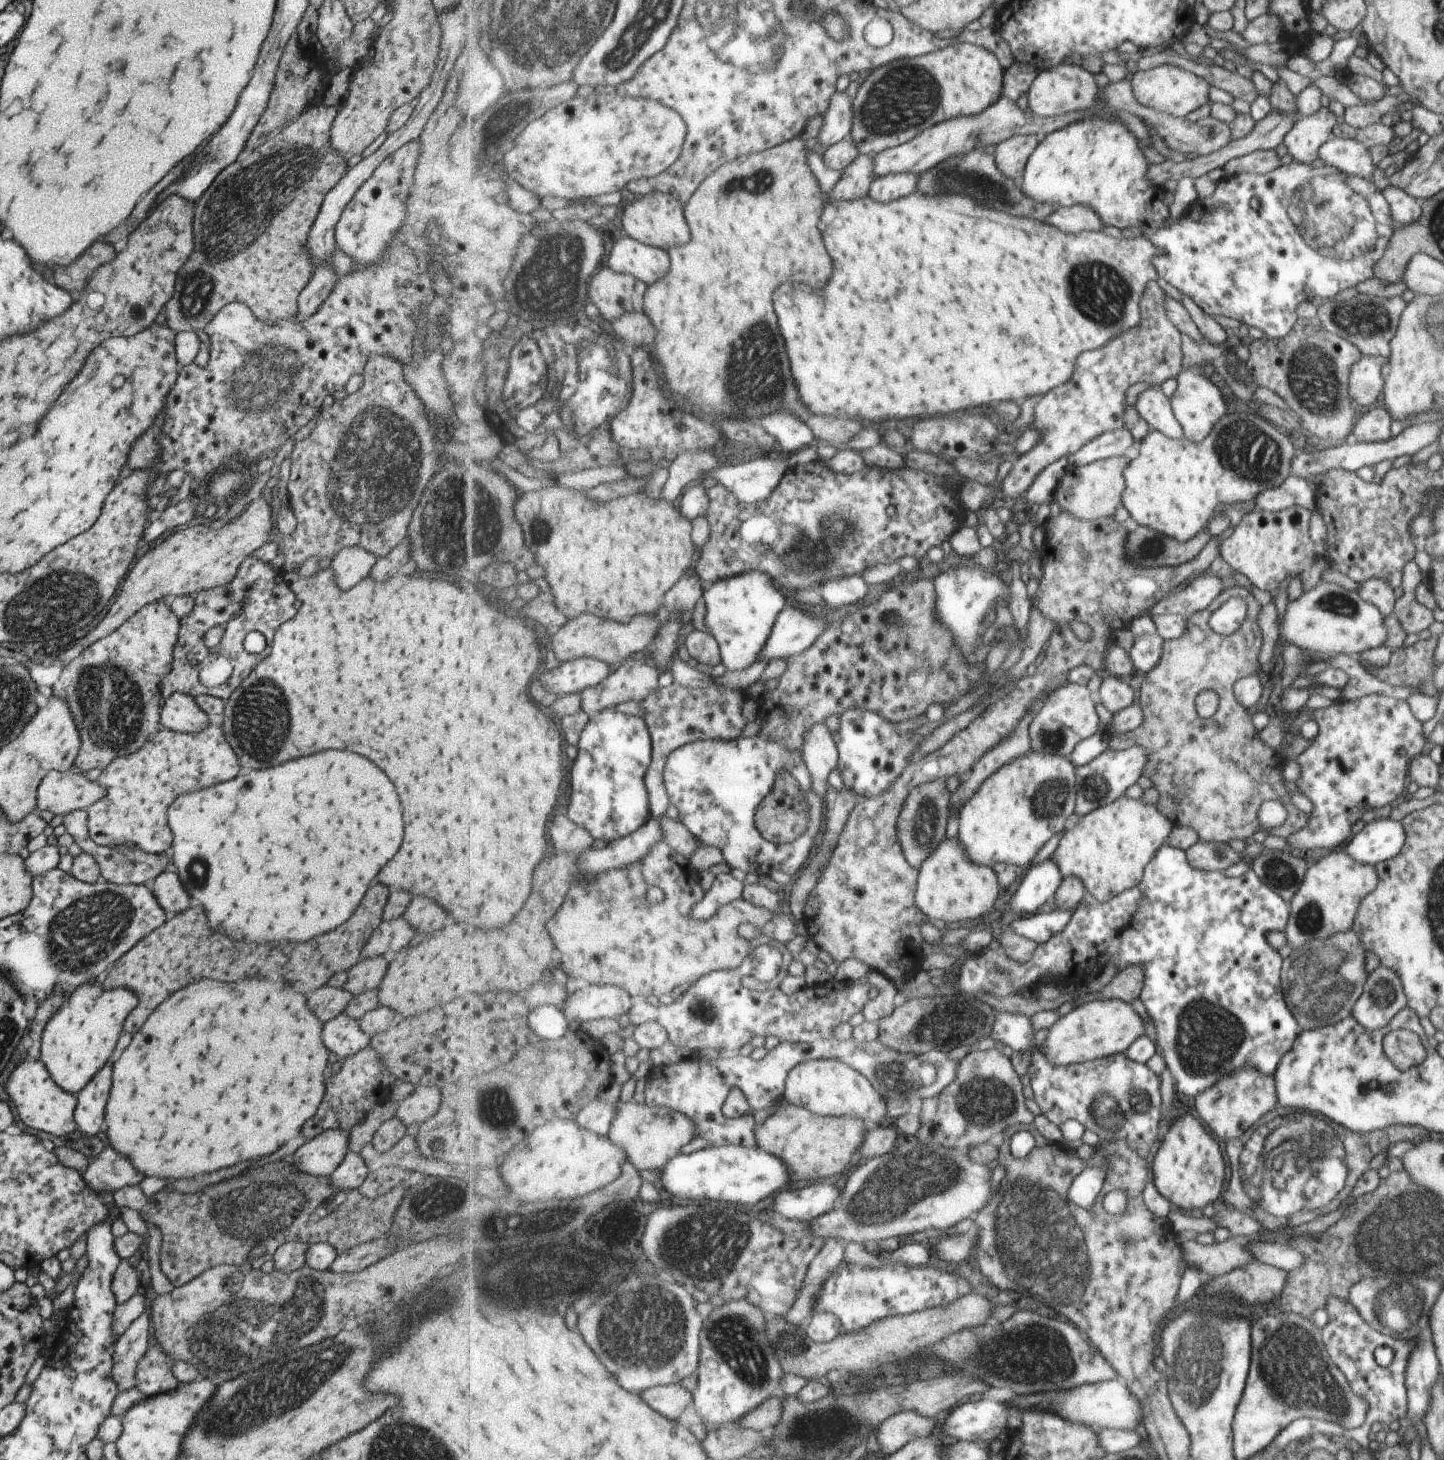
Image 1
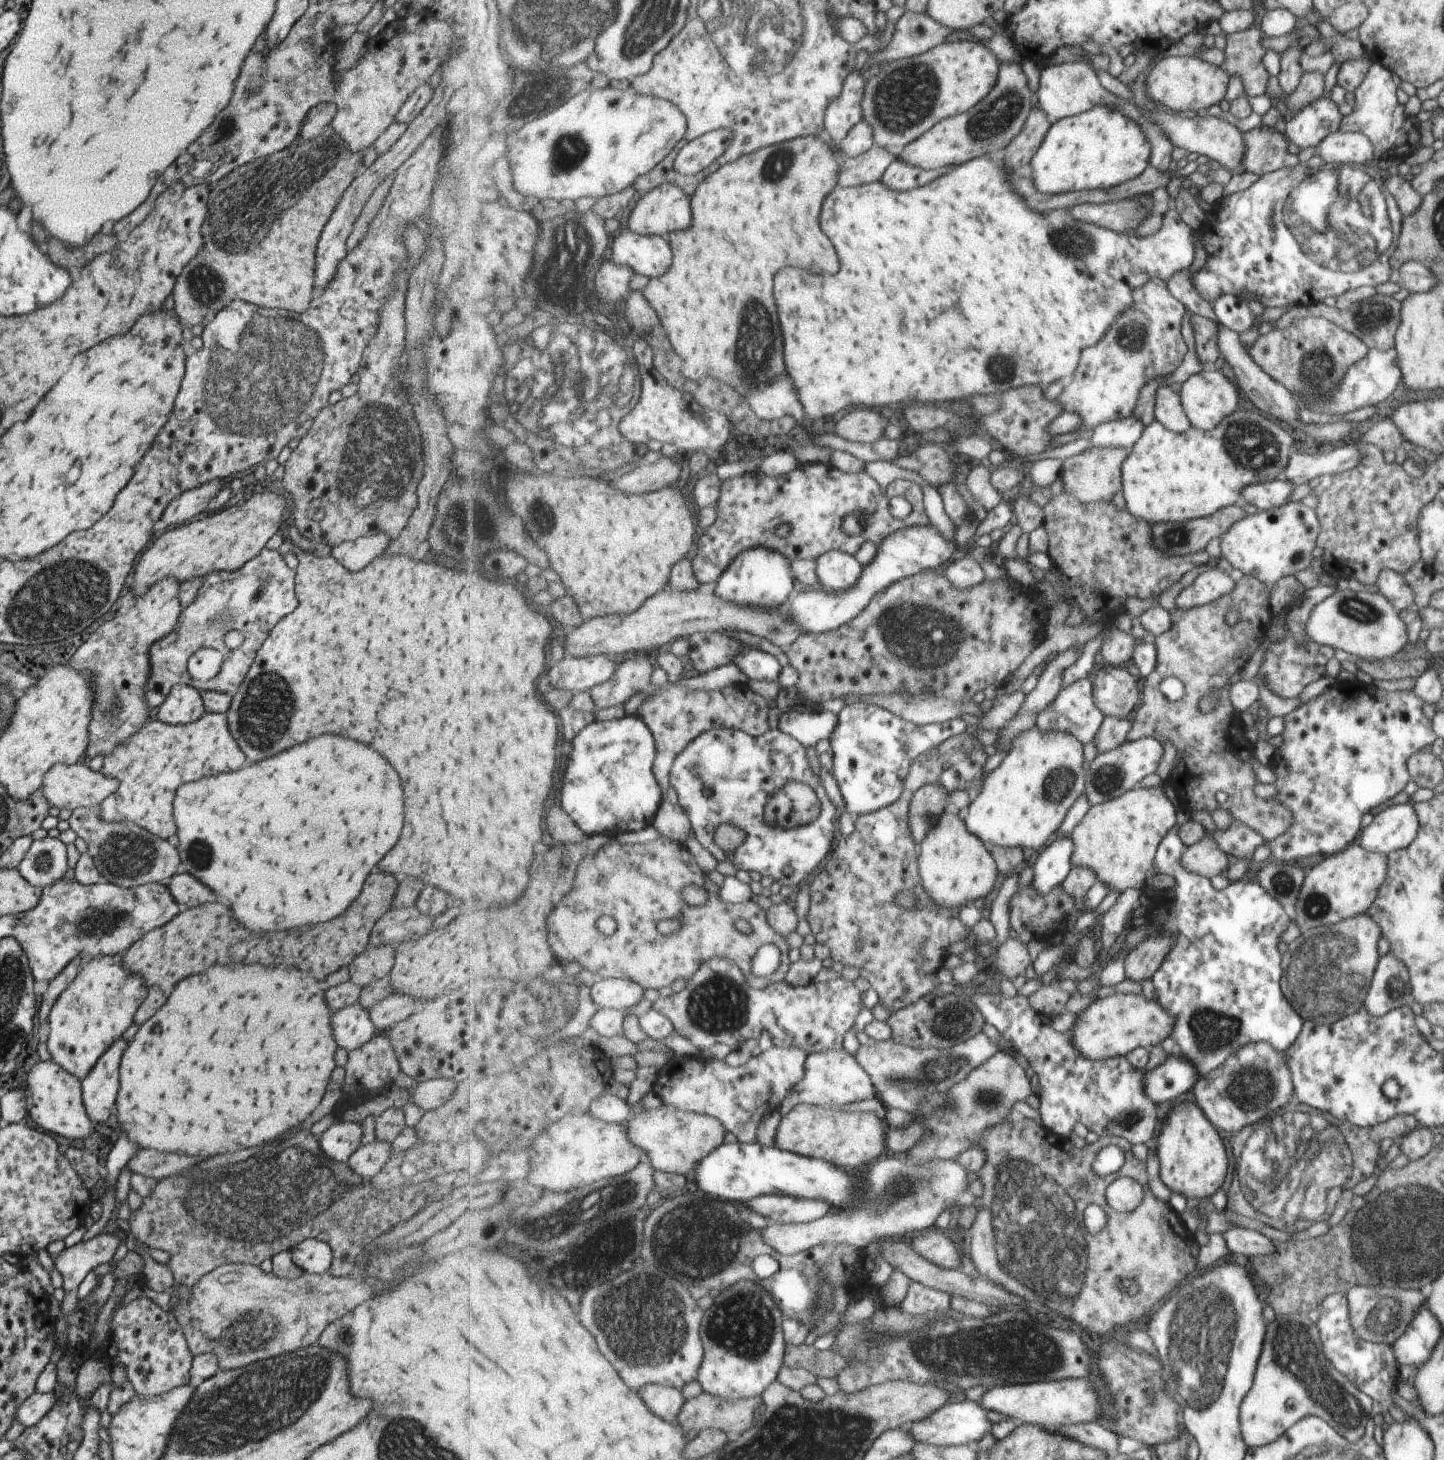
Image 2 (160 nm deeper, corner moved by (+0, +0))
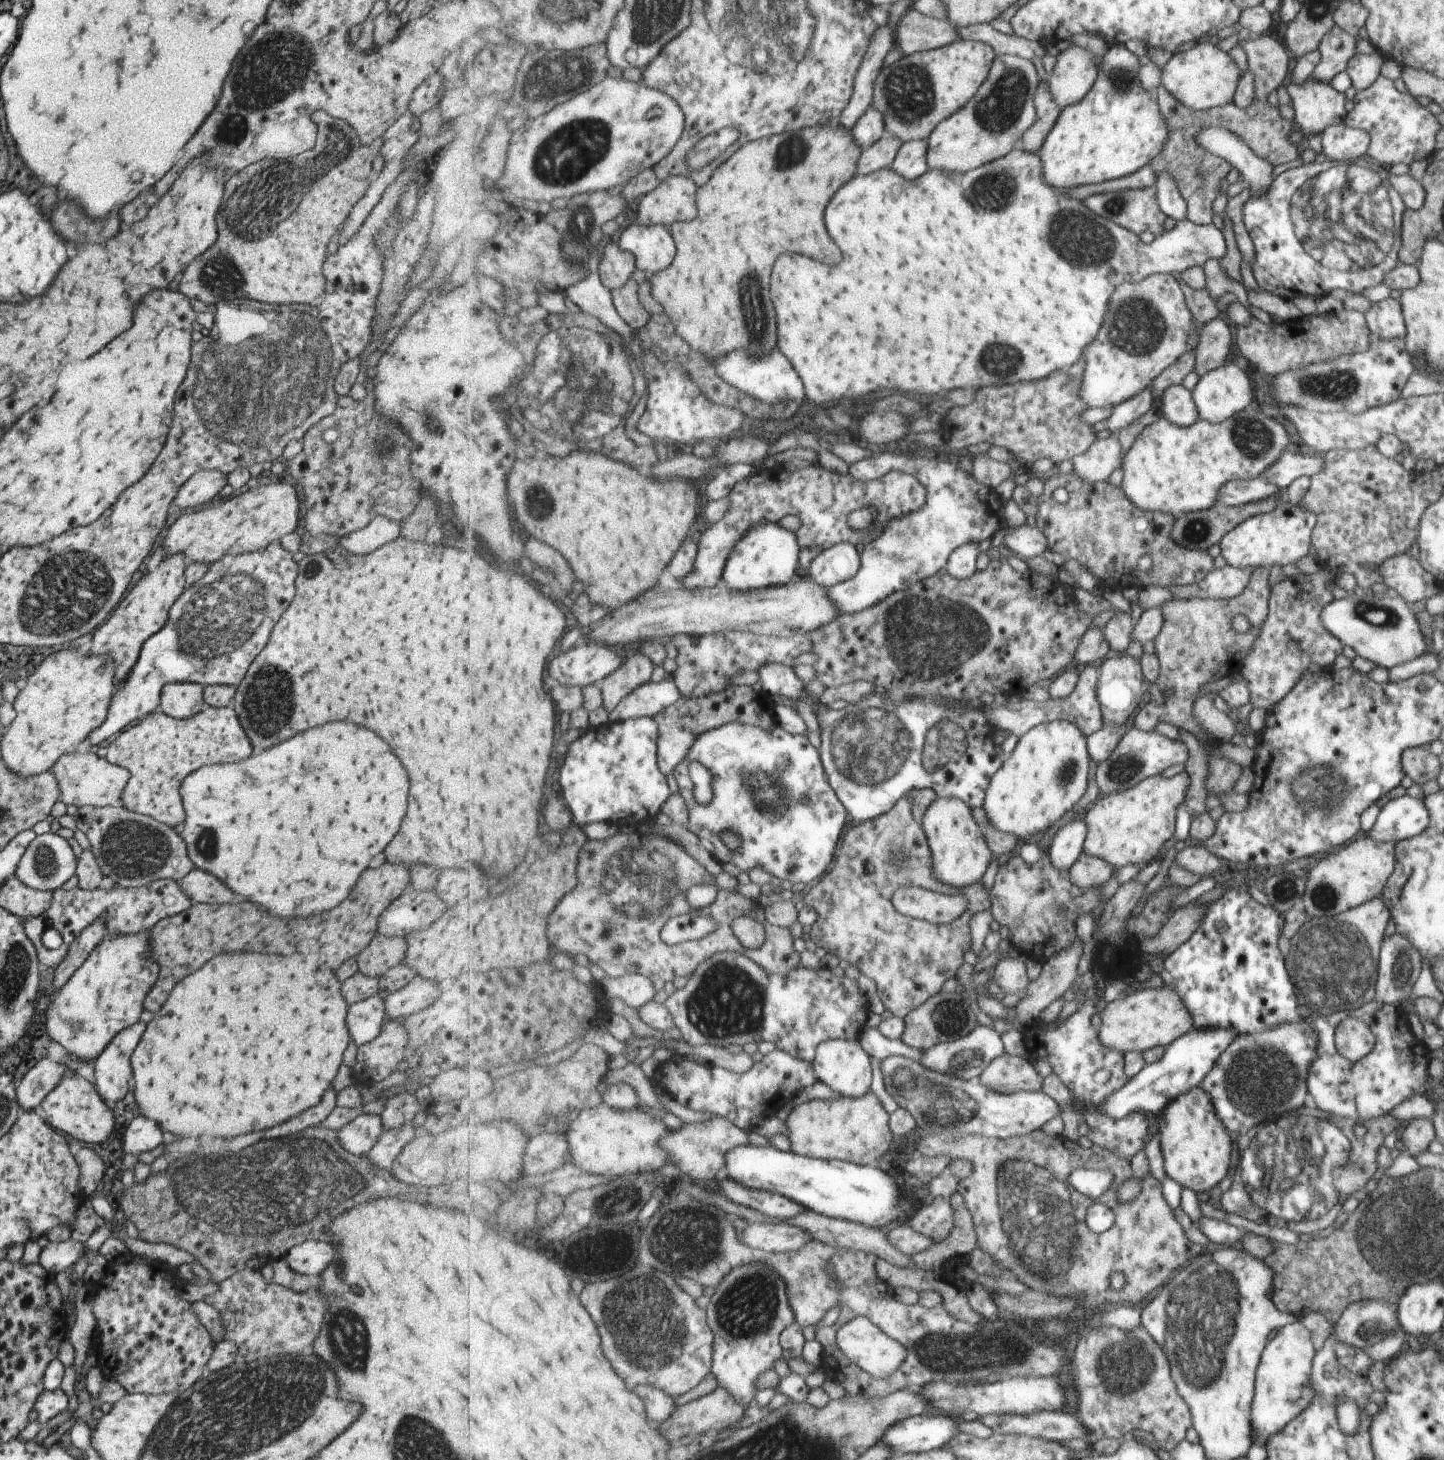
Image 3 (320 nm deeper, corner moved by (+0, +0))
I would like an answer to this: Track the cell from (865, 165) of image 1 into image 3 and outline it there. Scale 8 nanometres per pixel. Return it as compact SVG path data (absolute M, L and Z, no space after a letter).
M886 134L872 147L864 149L858 162L857 175L868 175L885 167L891 167L904 140L893 134Z

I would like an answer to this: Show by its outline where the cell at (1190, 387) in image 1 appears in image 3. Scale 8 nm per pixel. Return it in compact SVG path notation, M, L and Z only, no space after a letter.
M1233 362L1198 378L1191 393L1199 418L1210 423L1233 417L1251 403L1249 378Z

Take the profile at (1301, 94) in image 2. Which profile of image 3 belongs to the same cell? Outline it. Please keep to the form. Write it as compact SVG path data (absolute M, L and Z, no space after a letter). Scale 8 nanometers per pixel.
M1333 25L1333 28L1323 35L1317 50L1320 54L1320 59L1309 78L1329 83L1331 78L1338 72L1346 70L1347 61L1355 54L1355 38L1341 30L1337 25Z

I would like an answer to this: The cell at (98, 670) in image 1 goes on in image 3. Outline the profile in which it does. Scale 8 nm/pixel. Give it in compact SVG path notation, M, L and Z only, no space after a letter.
M175 553L161 559L155 568L147 572L135 582L109 613L109 618L96 627L89 637L92 644L86 655L109 653L114 662L114 688L128 676L129 669L136 663L139 649L149 636L155 634L165 623L169 607L177 600L184 589L184 568L186 561L183 553Z

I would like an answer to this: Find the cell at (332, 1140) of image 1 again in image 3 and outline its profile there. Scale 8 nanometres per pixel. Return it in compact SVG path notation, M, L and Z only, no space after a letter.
M364 1113L340 1128L337 1138L347 1152L365 1156L382 1132L380 1115Z

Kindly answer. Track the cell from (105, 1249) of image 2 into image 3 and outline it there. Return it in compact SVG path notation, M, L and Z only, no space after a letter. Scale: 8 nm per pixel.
M70 1238L64 1241L50 1239L46 1246L40 1248L38 1263L51 1274L67 1271L84 1253L81 1243Z

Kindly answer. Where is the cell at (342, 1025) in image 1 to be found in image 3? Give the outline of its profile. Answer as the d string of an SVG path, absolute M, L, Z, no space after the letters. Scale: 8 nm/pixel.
M376 994L366 1000L351 1004L347 1010L347 1030L357 1047L374 1040L385 1022L384 997Z

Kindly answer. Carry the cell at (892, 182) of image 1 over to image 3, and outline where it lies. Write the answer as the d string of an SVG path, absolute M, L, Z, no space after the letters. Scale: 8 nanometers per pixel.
M928 139L904 142L891 168L911 180L923 176L929 169Z

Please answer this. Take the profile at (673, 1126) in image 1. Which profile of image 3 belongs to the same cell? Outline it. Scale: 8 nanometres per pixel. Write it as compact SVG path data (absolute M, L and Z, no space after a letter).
M715 1117L702 1123L687 1123L679 1131L673 1131L662 1140L662 1146L670 1152L670 1162L680 1166L684 1174L702 1182L720 1177L725 1172L728 1152L738 1146L749 1145L749 1133L725 1117Z

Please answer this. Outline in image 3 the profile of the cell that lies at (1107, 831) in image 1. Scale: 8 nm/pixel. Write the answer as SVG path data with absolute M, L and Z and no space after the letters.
M1185 771L1170 778L1155 775L1144 778L1132 789L1098 797L1091 810L1085 813L1088 835L1084 852L1104 858L1115 868L1147 862L1173 835L1175 810L1184 801L1189 783L1190 778Z

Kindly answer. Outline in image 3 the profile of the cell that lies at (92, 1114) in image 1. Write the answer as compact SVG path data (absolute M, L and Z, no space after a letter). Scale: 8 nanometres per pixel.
M142 1021L126 1027L96 1056L92 1082L104 1103L109 1100L116 1103L127 1092L132 1074L129 1064L131 1053L145 1028Z

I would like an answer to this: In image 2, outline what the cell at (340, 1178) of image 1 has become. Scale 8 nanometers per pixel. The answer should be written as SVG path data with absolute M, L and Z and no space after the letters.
M374 1139L372 1142L359 1145L346 1163L360 1178L371 1178L381 1170L391 1156L391 1143Z

